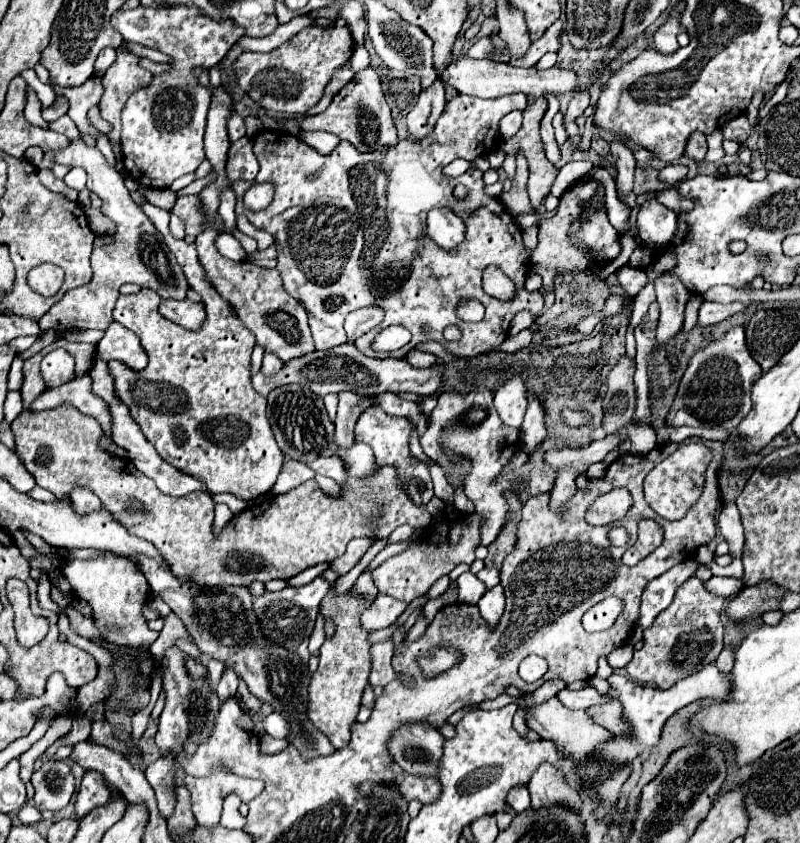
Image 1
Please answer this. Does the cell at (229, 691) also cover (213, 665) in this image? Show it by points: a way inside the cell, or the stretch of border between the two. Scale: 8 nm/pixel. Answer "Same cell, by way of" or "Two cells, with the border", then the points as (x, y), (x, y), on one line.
Two cells, with the border (217, 692), (219, 681), (221, 681), (221, 675), (223, 675), (223, 671), (225, 671), (226, 666)

